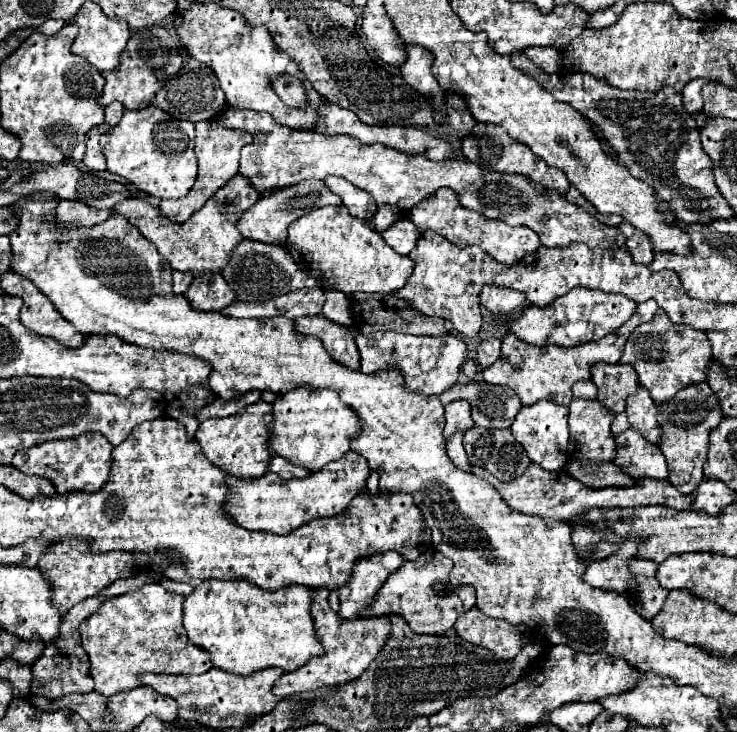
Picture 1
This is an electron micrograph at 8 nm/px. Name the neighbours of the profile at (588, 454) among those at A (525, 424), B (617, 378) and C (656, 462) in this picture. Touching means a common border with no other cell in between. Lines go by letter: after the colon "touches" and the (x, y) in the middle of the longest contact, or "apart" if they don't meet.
A: touches (569, 433)
B: touches (605, 406)
C: touches (615, 449)

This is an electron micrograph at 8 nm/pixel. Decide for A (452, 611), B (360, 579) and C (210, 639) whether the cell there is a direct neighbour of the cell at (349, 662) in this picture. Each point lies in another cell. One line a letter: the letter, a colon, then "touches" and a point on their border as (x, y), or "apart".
A: touches (373, 617)
B: touches (346, 618)
C: touches (315, 636)

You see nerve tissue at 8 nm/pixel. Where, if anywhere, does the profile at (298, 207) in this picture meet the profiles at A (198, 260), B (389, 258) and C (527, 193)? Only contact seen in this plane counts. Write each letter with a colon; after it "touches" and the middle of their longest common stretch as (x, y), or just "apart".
A: touches (242, 214)
B: touches (305, 215)
C: touches (291, 185)

